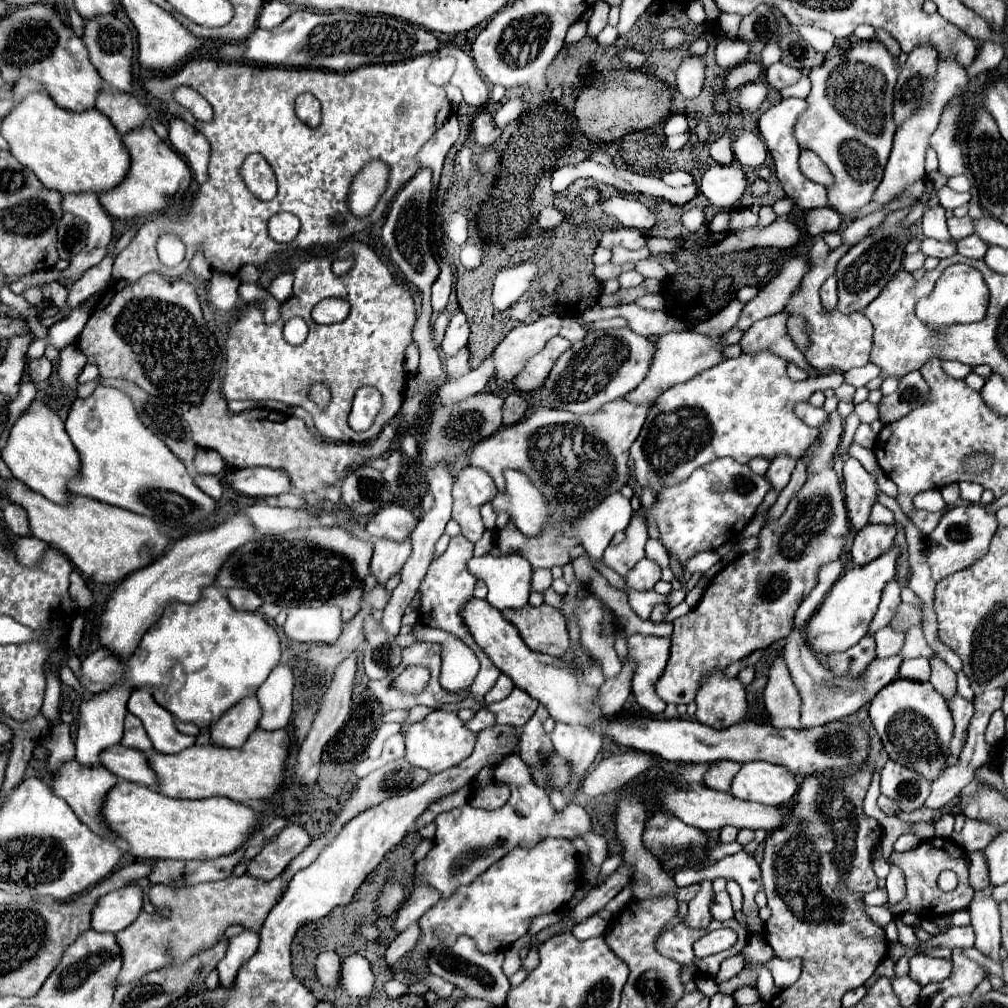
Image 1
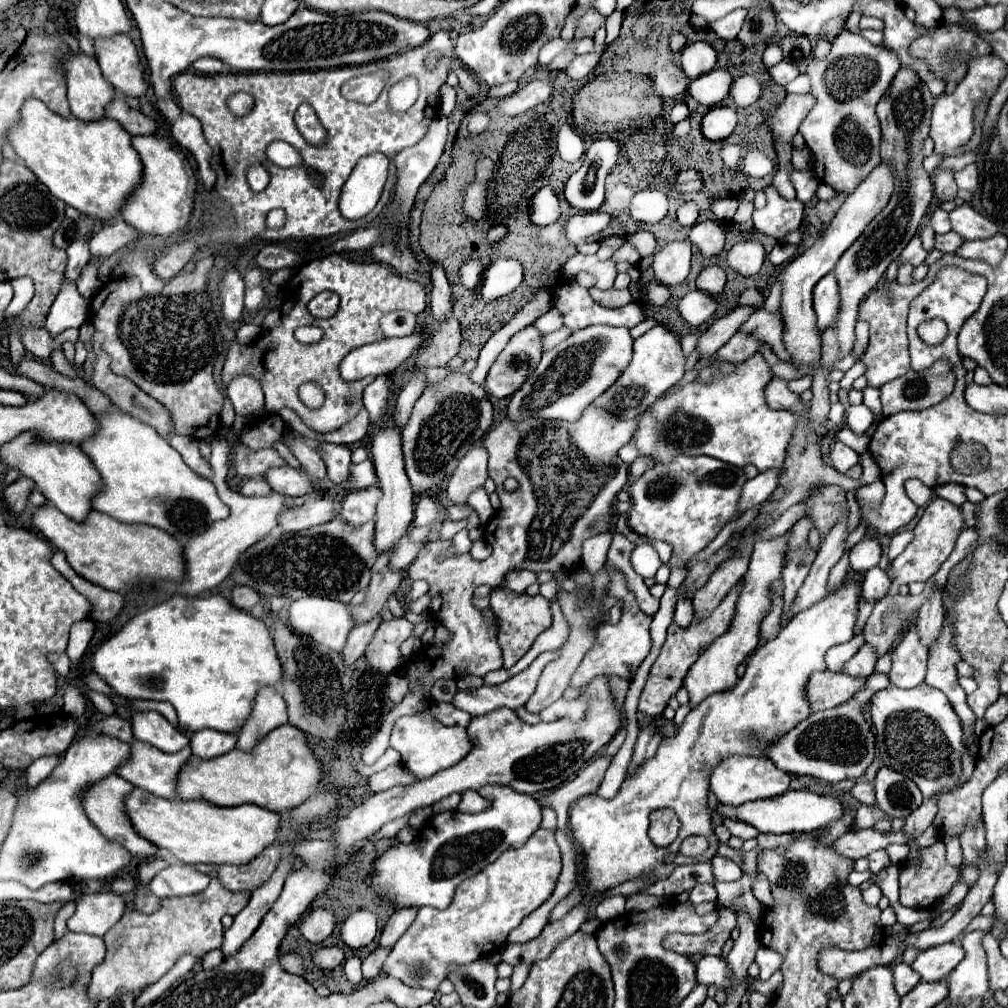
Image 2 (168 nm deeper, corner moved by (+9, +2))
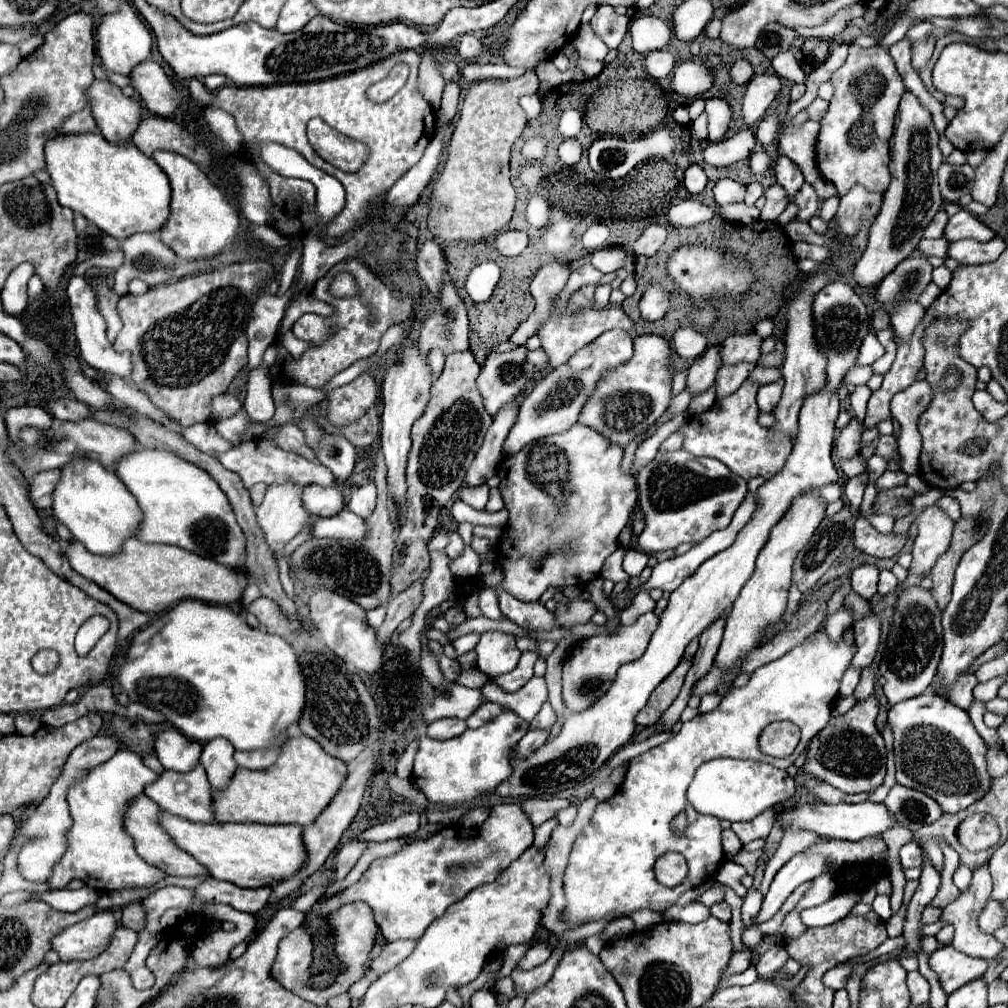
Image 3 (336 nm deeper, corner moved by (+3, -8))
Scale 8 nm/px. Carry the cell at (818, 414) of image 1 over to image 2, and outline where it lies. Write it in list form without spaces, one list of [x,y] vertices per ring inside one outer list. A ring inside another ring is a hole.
[[[774,377],[766,389],[766,403],[770,409],[790,409],[794,413],[802,413],[806,411],[806,405],[800,401],[798,395],[794,395],[790,389],[788,389],[788,383],[784,379],[778,379]]]

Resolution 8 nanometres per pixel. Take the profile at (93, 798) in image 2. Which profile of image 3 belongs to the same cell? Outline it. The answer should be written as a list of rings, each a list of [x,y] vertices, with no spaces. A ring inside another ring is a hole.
[[[138,795],[138,799],[132,799],[128,803],[126,815],[124,815],[124,827],[126,827],[126,833],[134,839],[134,849],[138,851],[138,855],[142,859],[146,859],[146,863],[152,863],[154,867],[162,869],[166,875],[194,877],[194,875],[208,873],[194,857],[190,857],[188,853],[184,853],[182,849],[174,847],[172,839],[158,825],[158,815],[160,815],[160,807],[152,799],[148,799],[146,795]]]

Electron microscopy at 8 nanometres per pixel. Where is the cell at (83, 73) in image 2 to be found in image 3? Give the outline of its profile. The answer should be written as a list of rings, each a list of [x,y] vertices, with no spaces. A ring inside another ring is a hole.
[[[94,79],[86,89],[94,121],[106,141],[128,141],[142,119],[142,107],[136,99],[122,95],[122,89],[110,81]]]

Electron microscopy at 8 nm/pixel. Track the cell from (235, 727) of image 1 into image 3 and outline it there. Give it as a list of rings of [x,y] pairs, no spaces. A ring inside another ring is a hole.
[[[212,739],[204,745],[200,763],[206,769],[212,789],[222,789],[228,785],[230,777],[236,771],[236,761],[232,757],[234,747],[226,739]]]

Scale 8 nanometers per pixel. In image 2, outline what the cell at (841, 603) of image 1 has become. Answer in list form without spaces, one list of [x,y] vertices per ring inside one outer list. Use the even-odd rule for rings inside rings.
[[[848,581],[848,585],[828,593],[820,605],[812,605],[812,609],[806,609],[804,613],[798,613],[782,631],[772,639],[760,645],[746,661],[746,673],[738,679],[738,683],[732,689],[726,689],[722,693],[714,693],[708,699],[704,699],[696,709],[692,709],[684,723],[678,727],[678,731],[672,737],[662,739],[656,755],[634,773],[624,779],[622,787],[618,789],[614,799],[602,799],[600,795],[592,793],[586,797],[580,797],[572,811],[570,811],[570,831],[574,839],[578,841],[582,855],[584,855],[584,883],[594,891],[602,893],[608,891],[624,881],[642,877],[642,875],[652,875],[656,881],[666,879],[676,865],[686,865],[686,863],[700,863],[700,861],[710,861],[716,851],[718,851],[718,837],[714,835],[712,829],[712,815],[708,809],[708,773],[712,765],[716,765],[720,759],[728,755],[762,755],[764,747],[794,729],[800,721],[804,721],[812,711],[810,703],[806,699],[806,685],[812,673],[824,671],[824,655],[830,647],[846,643],[854,637],[854,623],[856,623],[856,613],[858,613],[858,599],[860,599],[860,581]],[[670,807],[678,813],[682,821],[682,829],[676,837],[676,841],[668,847],[658,847],[650,841],[648,837],[648,815],[653,811]],[[690,835],[704,835],[710,841],[710,847],[704,855],[692,859],[680,855],[680,843],[690,837]]]

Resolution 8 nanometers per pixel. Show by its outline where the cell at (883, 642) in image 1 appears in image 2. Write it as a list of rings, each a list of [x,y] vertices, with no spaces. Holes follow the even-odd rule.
[[[864,645],[844,667],[844,671],[852,677],[868,677],[876,665],[876,651],[870,645]]]

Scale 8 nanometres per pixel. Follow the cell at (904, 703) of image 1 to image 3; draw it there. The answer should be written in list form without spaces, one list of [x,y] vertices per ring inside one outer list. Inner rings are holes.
[[[922,693],[914,699],[896,703],[888,709],[888,725],[894,735],[894,763],[896,763],[896,781],[904,787],[916,789],[942,807],[946,813],[958,813],[978,801],[990,787],[990,775],[986,771],[986,743],[976,733],[968,713],[936,693]]]

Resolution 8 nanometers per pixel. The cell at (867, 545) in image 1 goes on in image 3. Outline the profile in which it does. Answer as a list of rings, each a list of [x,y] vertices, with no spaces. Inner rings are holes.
[[[864,563],[860,567],[856,567],[852,571],[852,589],[864,597],[870,599],[876,593],[876,585],[878,585],[878,567],[872,563]]]

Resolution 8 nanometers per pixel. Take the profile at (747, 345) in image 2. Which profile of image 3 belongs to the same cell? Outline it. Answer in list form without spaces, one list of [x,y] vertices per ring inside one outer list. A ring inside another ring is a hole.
[[[738,363],[738,365],[722,365],[720,371],[718,371],[718,377],[716,377],[716,393],[718,393],[718,399],[720,397],[726,397],[730,393],[734,393],[742,381],[752,373],[756,365],[754,363]]]

